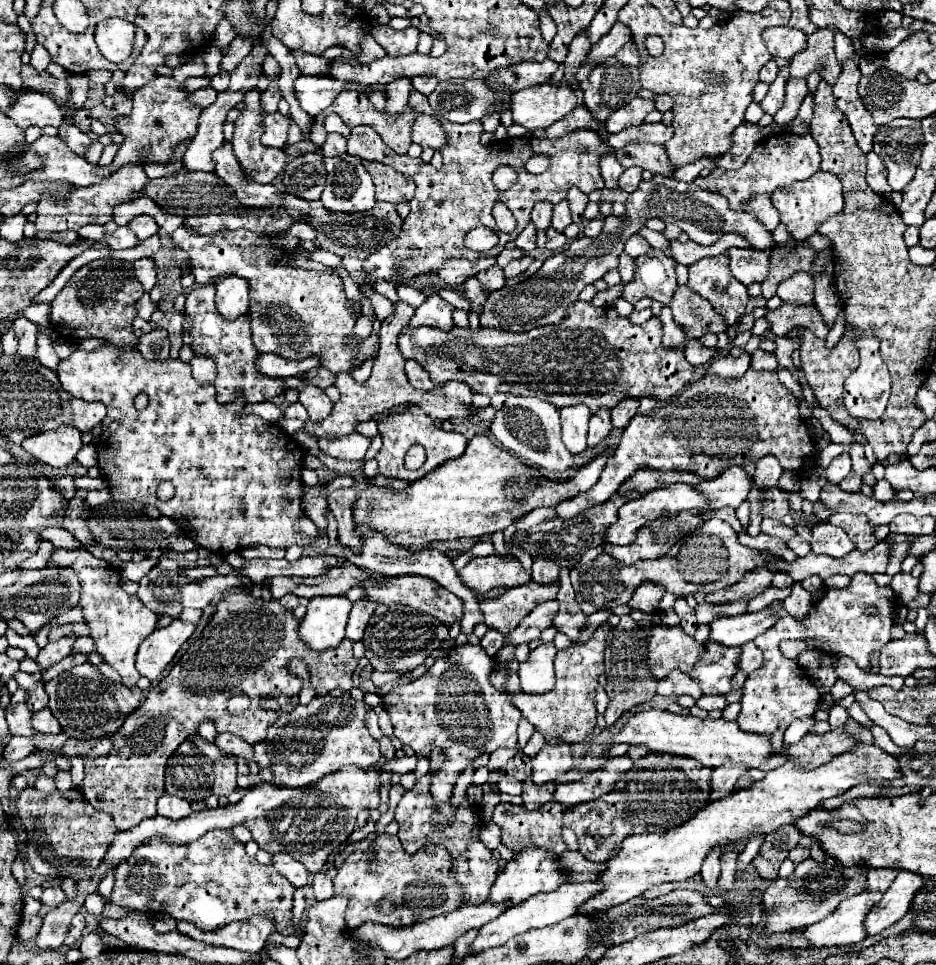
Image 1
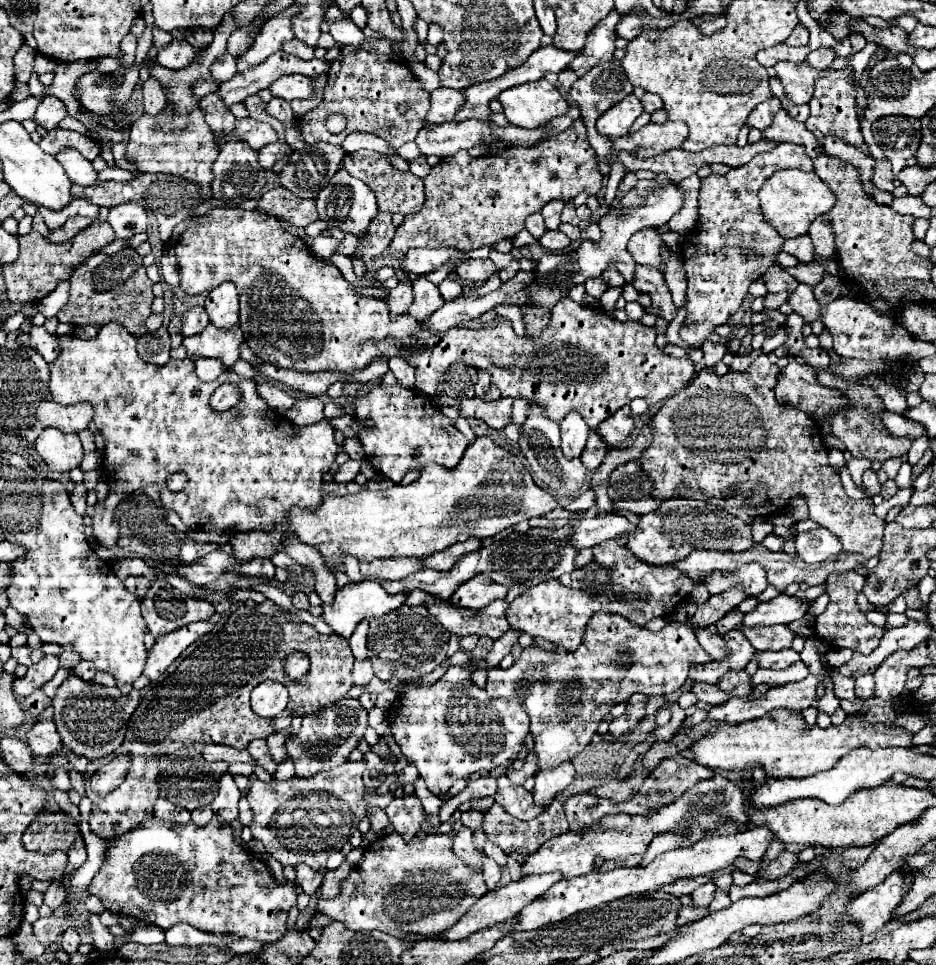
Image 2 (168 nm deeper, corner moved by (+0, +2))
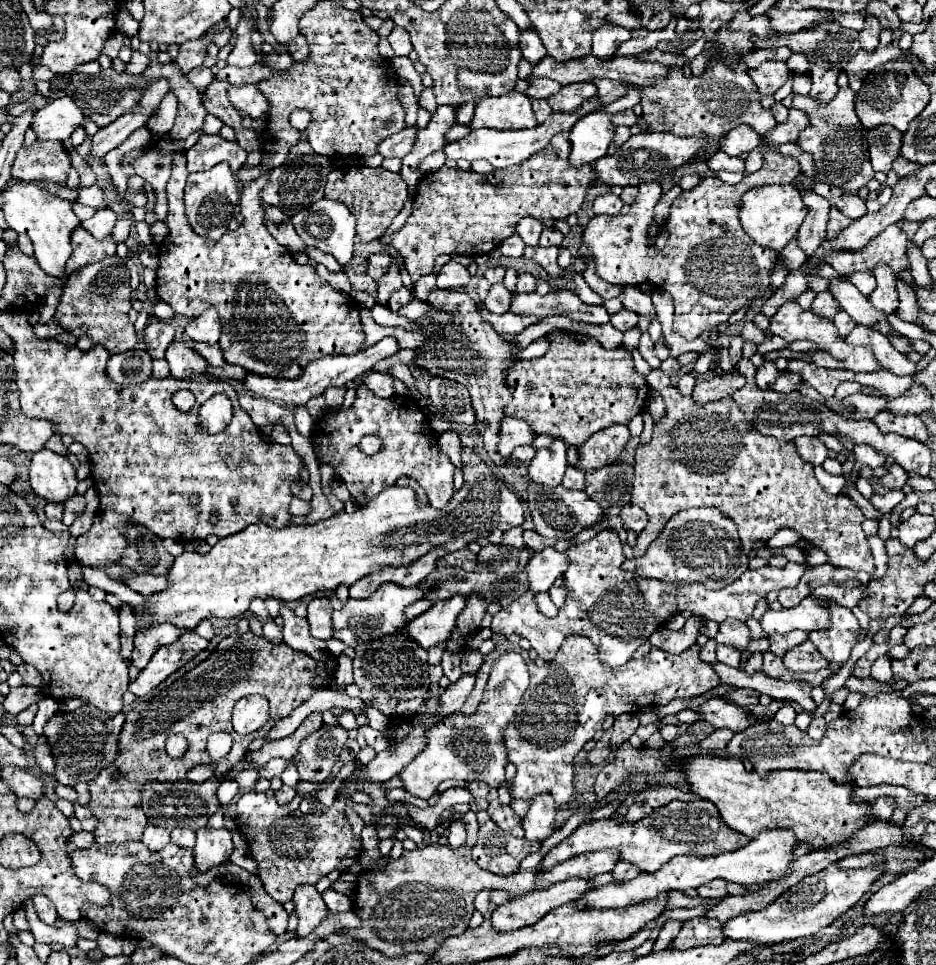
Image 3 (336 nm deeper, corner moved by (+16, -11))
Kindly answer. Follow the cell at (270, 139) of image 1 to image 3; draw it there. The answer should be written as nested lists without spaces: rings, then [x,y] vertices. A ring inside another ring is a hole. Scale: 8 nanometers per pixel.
[[[202,133],[198,143],[186,151],[188,171],[208,171],[210,167],[226,161],[232,171],[238,171],[246,161],[246,151],[236,141],[226,141],[222,135]]]

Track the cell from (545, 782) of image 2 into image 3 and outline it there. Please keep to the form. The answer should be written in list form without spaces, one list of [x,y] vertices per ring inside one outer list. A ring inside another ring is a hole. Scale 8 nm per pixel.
[[[538,793],[530,799],[530,807],[522,817],[522,827],[526,831],[526,839],[530,841],[544,841],[556,829],[554,823],[556,803],[552,801],[550,793]]]

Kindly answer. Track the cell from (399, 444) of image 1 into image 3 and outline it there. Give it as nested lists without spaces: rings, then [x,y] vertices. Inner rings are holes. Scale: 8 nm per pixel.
[[[360,385],[356,389],[356,401],[346,413],[328,411],[316,419],[312,441],[318,445],[318,461],[334,467],[336,477],[346,483],[358,505],[366,505],[366,501],[382,493],[388,485],[394,485],[400,477],[416,479],[426,491],[430,505],[436,509],[442,509],[452,497],[454,465],[438,449],[436,431],[430,427],[428,417],[420,411],[412,397],[394,395],[380,399],[366,385]],[[364,435],[376,435],[384,441],[382,449],[372,457],[364,457],[364,453],[358,449],[358,441]]]

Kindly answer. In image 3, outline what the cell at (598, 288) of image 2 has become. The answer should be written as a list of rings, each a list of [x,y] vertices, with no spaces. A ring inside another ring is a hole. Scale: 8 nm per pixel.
[[[574,275],[572,277],[572,285],[574,285],[574,293],[584,301],[584,303],[590,303],[590,305],[600,305],[604,299],[598,295],[598,293],[594,293],[590,287],[588,287],[588,283],[584,281],[584,277],[582,275]]]

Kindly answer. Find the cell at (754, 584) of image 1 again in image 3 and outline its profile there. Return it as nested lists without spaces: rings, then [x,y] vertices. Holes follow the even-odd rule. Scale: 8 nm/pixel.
[[[692,615],[680,631],[656,629],[656,631],[652,633],[652,637],[650,637],[650,643],[652,643],[654,647],[660,647],[660,649],[664,649],[664,651],[668,651],[668,653],[678,655],[678,653],[686,651],[690,645],[696,643],[698,631],[700,631],[700,627],[702,627],[704,623],[706,623],[704,617]]]

